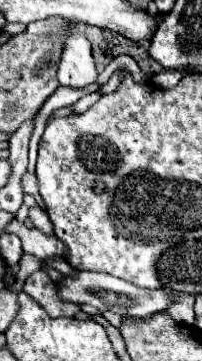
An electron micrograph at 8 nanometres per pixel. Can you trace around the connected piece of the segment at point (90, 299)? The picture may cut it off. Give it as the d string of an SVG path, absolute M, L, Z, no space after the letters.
M79 271L77 279L65 277L63 285L57 285L57 287L59 287L61 299L65 299L65 301L89 303L89 305L97 307L99 311L109 309L117 315L131 315L131 317L149 317L153 313L167 311L167 307L177 301L177 297L163 287L161 289L141 289L129 281L111 277L107 273L91 273L91 271Z

